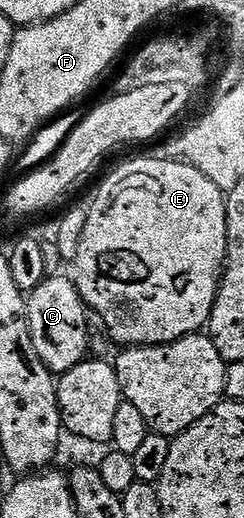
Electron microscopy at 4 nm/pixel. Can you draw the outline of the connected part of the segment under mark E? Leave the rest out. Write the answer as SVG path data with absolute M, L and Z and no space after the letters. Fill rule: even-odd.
M164 158L133 159L102 181L93 204L88 204L86 228L75 260L75 282L82 301L89 311L103 317L108 338L125 349L159 347L198 334L213 312L225 266L226 192L192 164Z

